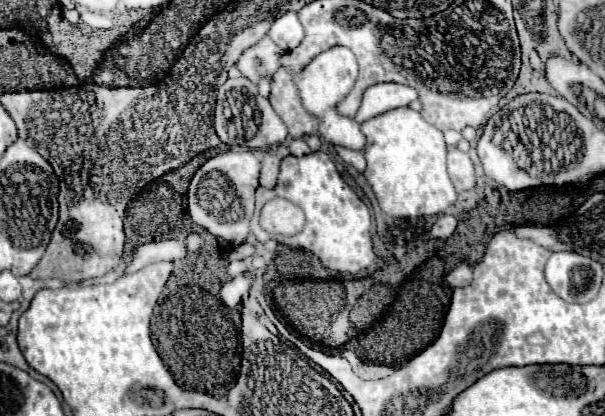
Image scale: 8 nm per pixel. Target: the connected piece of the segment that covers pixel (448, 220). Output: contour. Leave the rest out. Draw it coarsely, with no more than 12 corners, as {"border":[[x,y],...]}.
{"border":[[439,215],[431,235],[447,239],[457,227],[457,217]]}

